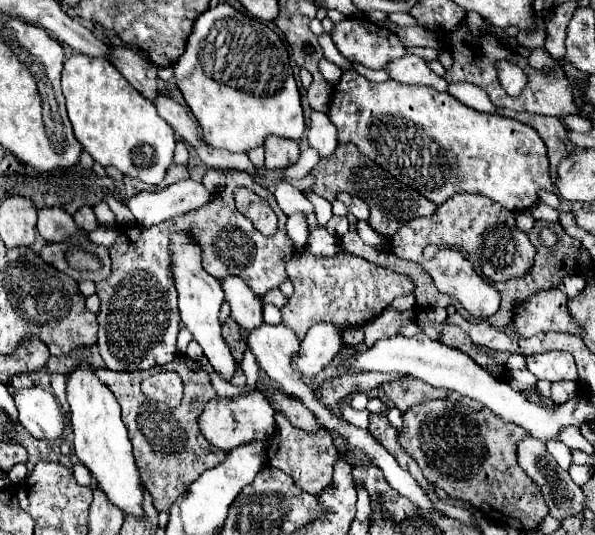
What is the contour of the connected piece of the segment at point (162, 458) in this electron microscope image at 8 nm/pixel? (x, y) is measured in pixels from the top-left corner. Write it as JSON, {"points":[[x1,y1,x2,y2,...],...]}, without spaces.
{"points":[[176,356,172,360,172,364,194,364,194,366,176,368,184,380,184,398,182,398,180,406,176,406,176,408,158,406,156,402,152,406,148,400,144,400,144,394,140,392,140,382,144,380,144,376,158,374,164,370,164,366,156,366,152,370,138,370,138,372,110,372,108,368,94,370,94,374,102,380,102,384,106,384,114,392,114,396,122,408,122,422,126,424,126,428,130,432,130,440,134,446,134,456,136,456,136,462,140,468,140,476,144,480,146,490,150,492,150,496,154,500,154,508,158,512,168,512,170,506,174,504,174,500,178,496,182,496,186,492,186,488,204,470,218,466,218,450,220,450,220,448,214,448,212,444,208,444,198,428,198,414,202,412,204,404,216,396,210,380,208,380,208,372,204,372,188,356]]}

